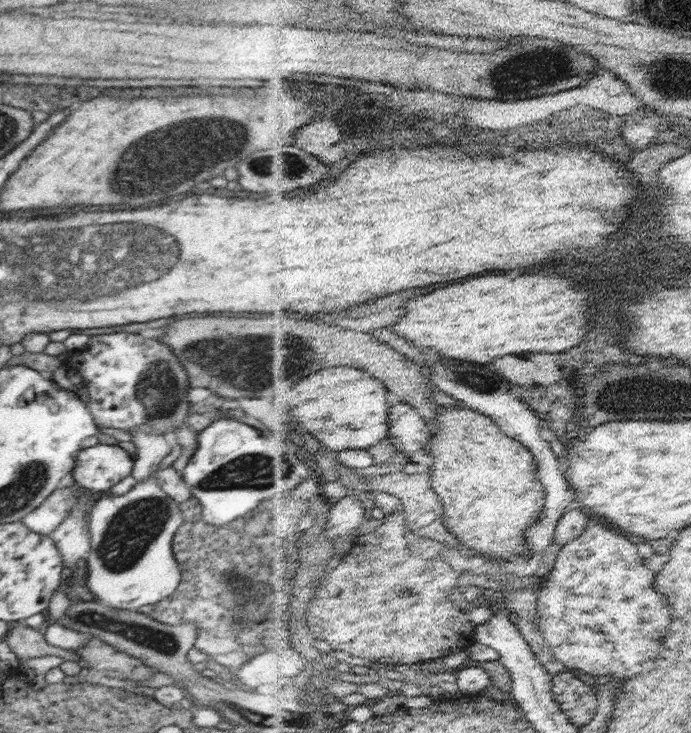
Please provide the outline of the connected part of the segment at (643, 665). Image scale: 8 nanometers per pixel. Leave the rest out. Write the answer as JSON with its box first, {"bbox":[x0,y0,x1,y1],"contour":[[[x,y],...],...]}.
{"bbox":[540,520,674,680],"contour":[[[600,520],[589,524],[594,526],[563,546],[554,570],[544,578],[540,592],[542,632],[568,668],[620,680],[654,672],[662,638],[674,626],[670,600],[654,588],[658,569],[640,554],[632,540]]]}

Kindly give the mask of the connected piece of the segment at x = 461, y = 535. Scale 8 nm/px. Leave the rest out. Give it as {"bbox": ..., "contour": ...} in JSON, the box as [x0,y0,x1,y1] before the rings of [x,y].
{"bbox":[429,407,546,562],"contour":[[[443,407],[436,412],[436,426],[435,435],[432,436],[431,446],[429,451],[433,454],[434,463],[433,469],[433,487],[435,491],[441,496],[442,502],[445,507],[445,518],[449,529],[458,535],[458,538],[463,542],[467,551],[477,553],[480,558],[492,558],[492,562],[520,559],[523,561],[524,556],[532,556],[532,552],[529,549],[529,542],[527,541],[526,533],[531,526],[534,526],[544,514],[544,506],[546,506],[546,489],[544,484],[536,478],[536,470],[538,470],[538,464],[534,454],[530,452],[528,446],[524,446],[520,440],[512,438],[503,431],[500,424],[497,424],[491,416],[486,416],[483,412],[477,412],[476,410],[470,410],[462,407]]]}

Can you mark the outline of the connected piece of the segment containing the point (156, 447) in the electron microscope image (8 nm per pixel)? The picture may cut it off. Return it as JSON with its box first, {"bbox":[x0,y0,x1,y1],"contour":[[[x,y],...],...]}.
{"bbox":[131,424,172,483],"contour":[[[150,424],[134,428],[131,435],[137,452],[131,475],[139,483],[148,480],[158,464],[170,454],[172,447],[167,442],[167,436],[156,434]]]}

